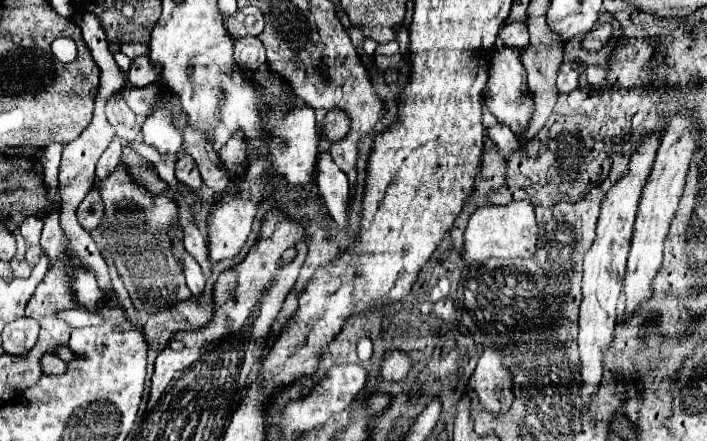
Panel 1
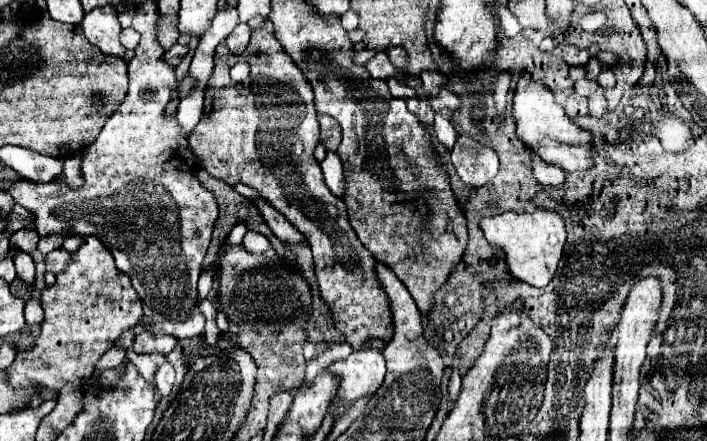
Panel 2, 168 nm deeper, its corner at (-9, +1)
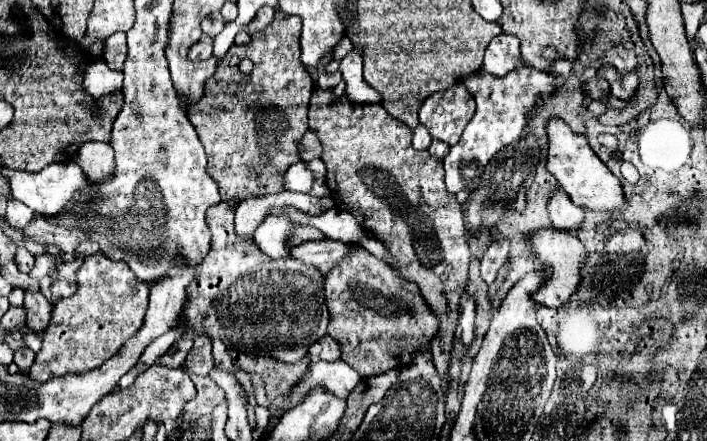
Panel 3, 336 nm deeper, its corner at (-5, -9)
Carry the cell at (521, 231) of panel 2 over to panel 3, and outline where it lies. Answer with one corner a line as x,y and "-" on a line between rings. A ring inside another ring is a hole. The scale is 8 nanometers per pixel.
541,228
531,236
531,248
537,254
537,260
543,266
551,268
551,282
547,282
547,286
543,286
543,290
535,292
535,300
537,304
549,306
549,308
561,308
569,296
577,290
577,286
581,284
581,268
589,258
589,252
585,250
585,246
579,242
577,236
573,234
559,234
555,228

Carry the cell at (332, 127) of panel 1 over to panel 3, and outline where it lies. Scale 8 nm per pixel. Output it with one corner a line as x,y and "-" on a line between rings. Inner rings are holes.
311,130
303,136
303,140
299,142
299,156
301,160
309,162
309,160
315,160
321,156
321,146
319,146
319,140
315,138
315,134
311,134

